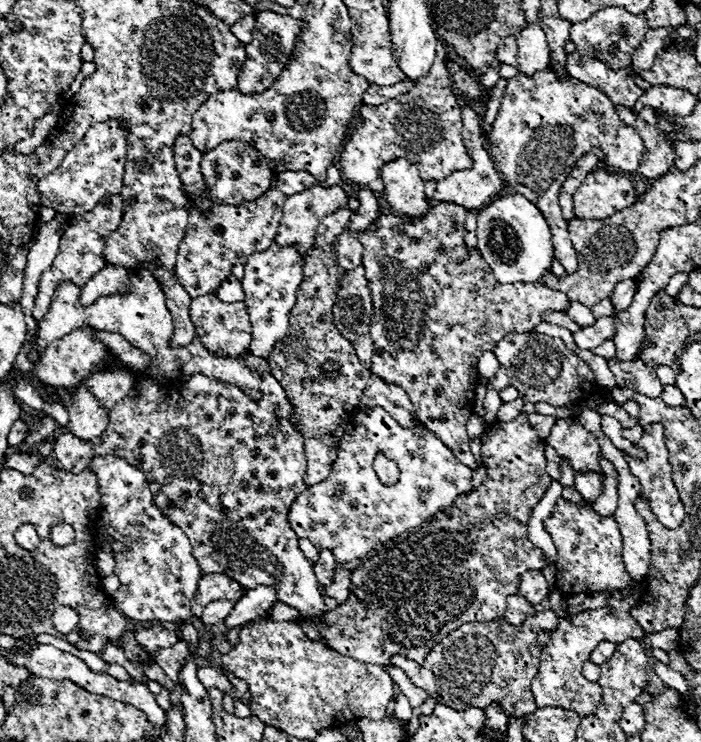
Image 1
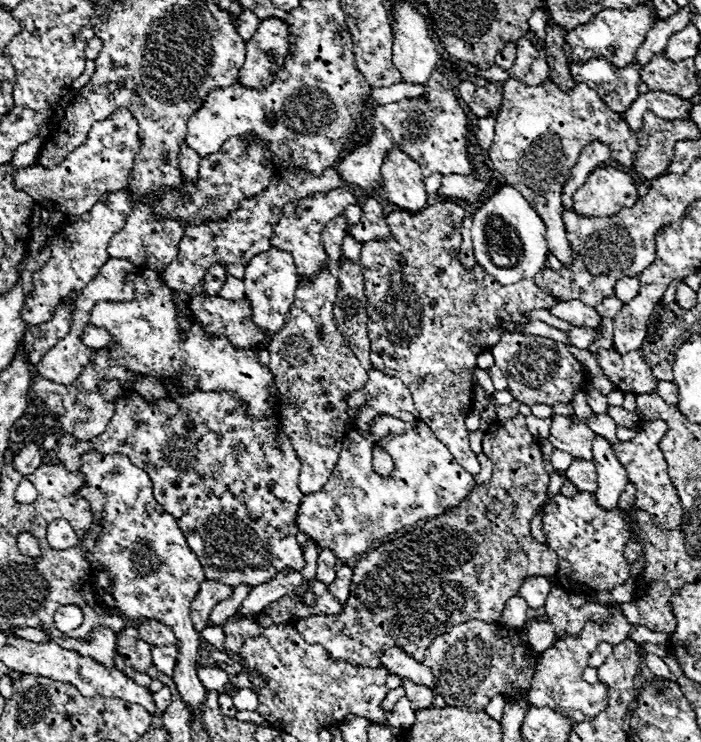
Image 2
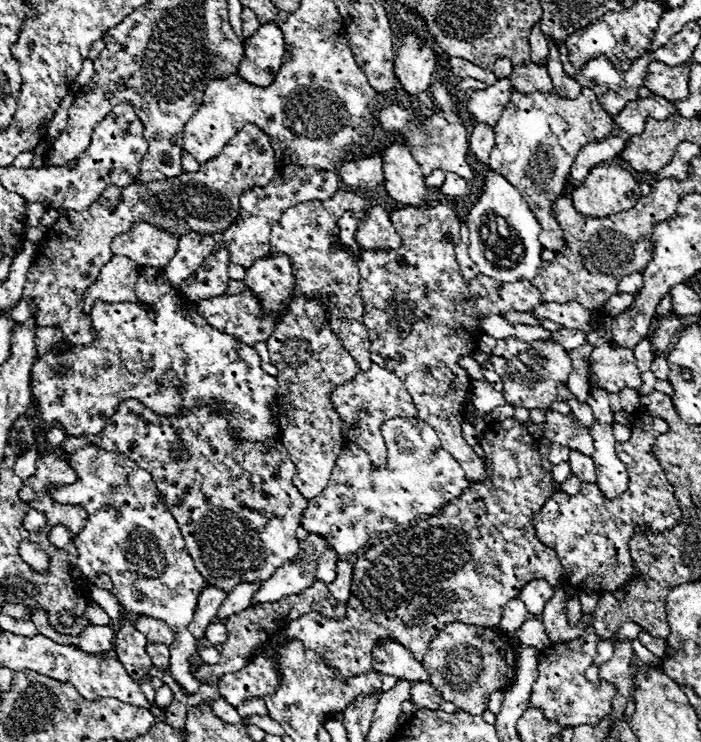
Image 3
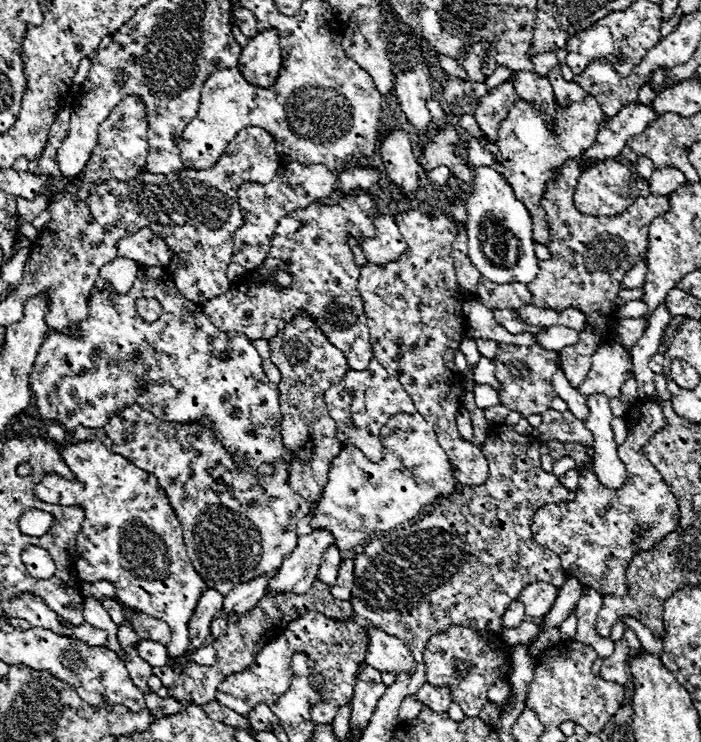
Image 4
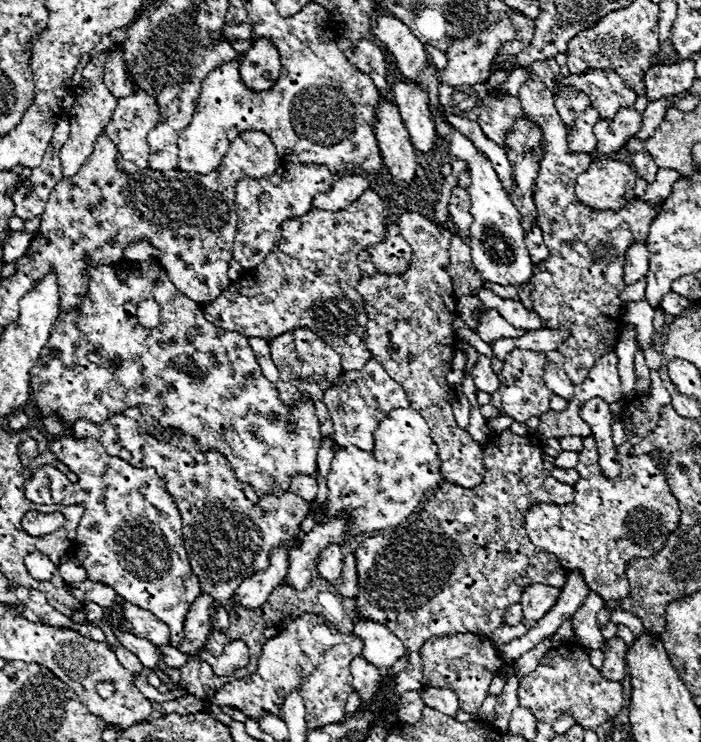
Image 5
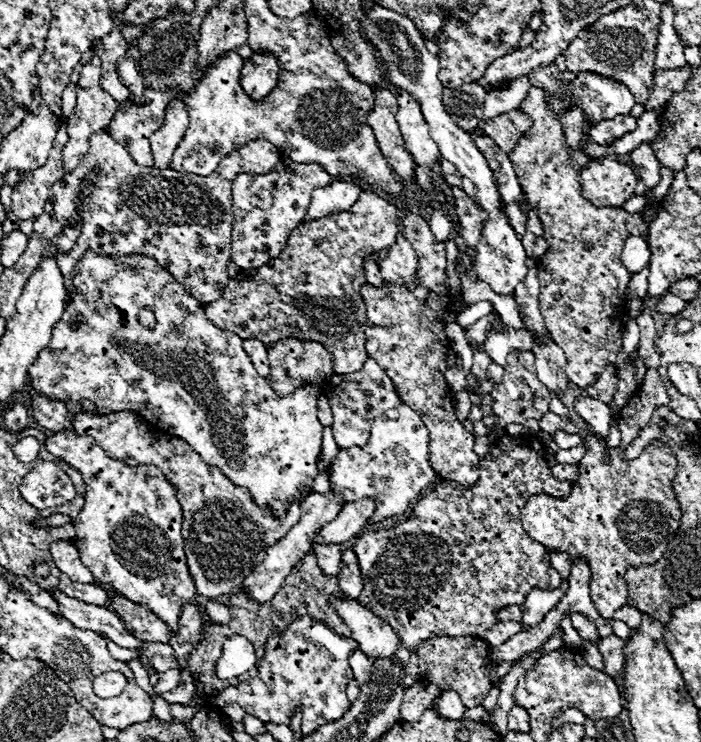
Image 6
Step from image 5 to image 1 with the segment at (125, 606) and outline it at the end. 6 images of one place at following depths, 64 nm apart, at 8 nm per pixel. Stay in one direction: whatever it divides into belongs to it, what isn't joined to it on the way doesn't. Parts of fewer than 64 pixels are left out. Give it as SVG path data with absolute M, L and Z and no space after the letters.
M161 625L138 630L135 632L135 638L138 644L140 644L148 654L148 659L151 663L154 663L154 654L156 654L160 648L174 646L174 644L179 641L176 632L168 632L168 630Z

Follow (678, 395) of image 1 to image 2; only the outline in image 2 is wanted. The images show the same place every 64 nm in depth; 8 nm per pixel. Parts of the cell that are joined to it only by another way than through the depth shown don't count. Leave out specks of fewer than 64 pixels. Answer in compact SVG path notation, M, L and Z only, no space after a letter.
M659 381L657 393L668 404L678 404L678 387L673 382Z

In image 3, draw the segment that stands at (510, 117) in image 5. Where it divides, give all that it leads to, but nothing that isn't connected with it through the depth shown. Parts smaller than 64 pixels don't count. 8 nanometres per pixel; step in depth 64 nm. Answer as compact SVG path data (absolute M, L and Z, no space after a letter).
M508 78L498 80L498 84L488 86L488 90L482 92L468 92L468 112L478 120L488 124L490 128L496 126L500 120L508 100L512 96L512 86Z

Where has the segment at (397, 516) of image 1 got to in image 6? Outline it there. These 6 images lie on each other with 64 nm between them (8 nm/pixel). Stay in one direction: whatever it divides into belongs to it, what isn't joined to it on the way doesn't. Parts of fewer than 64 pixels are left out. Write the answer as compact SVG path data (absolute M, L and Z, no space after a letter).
M396 406L372 422L372 434L366 448L344 448L332 464L330 488L340 492L346 502L372 496L378 502L370 524L384 522L390 516L402 516L410 504L420 500L422 490L436 482L436 472L428 462L428 428L410 406Z

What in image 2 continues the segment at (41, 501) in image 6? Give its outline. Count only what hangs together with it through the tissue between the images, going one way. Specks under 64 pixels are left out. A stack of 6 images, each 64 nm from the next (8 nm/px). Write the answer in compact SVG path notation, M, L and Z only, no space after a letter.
M86 452L80 456L80 472L84 474L86 485L79 489L78 495L88 500L94 514L92 528L88 528L82 540L84 556L92 572L98 566L106 566L106 572L114 582L112 596L122 614L136 620L154 618L172 628L178 640L178 658L172 680L188 708L200 714L200 706L206 700L206 688L196 676L200 636L190 620L192 600L206 580L200 562L188 548L174 516L164 512L154 500L150 476L136 468L128 456Z

